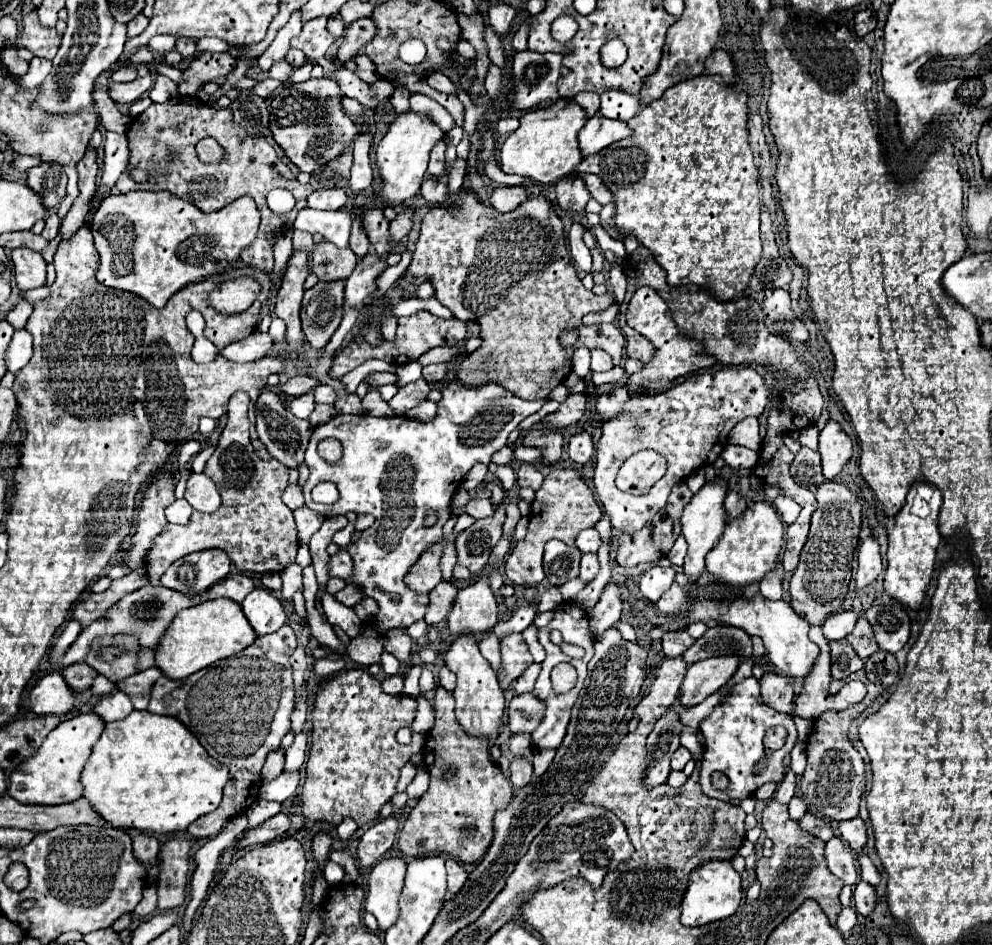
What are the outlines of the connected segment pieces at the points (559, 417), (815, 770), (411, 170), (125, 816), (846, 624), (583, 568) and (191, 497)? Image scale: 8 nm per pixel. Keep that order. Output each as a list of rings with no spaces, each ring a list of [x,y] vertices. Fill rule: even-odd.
[[[582,393],[570,395],[570,397],[560,405],[560,409],[558,409],[556,413],[546,415],[544,423],[546,423],[546,425],[552,425],[552,427],[566,427],[566,425],[570,425],[570,423],[578,423],[578,421],[582,419],[584,411],[586,411],[586,399],[584,399],[584,395],[582,395]]]
[[[856,671],[850,675],[852,679],[862,681],[868,687],[868,695],[864,701],[854,709],[846,711],[826,711],[818,719],[814,719],[812,731],[806,741],[806,757],[808,765],[802,779],[802,793],[820,793],[820,805],[816,811],[820,811],[820,817],[826,817],[828,821],[842,821],[842,819],[854,819],[858,817],[858,803],[860,795],[864,793],[864,761],[862,755],[854,749],[854,745],[848,739],[848,727],[850,721],[856,719],[862,711],[866,711],[884,691],[880,685],[874,685],[866,679],[864,671]],[[842,759],[842,761],[840,761]],[[842,769],[842,771],[840,771]]]
[[[412,111],[398,115],[394,119],[394,123],[390,125],[388,133],[384,135],[384,139],[376,147],[376,169],[382,179],[382,189],[378,191],[378,195],[392,205],[400,205],[400,203],[416,197],[420,191],[426,167],[428,167],[430,149],[442,137],[444,137],[444,133],[428,117],[422,117]]]
[[[132,711],[126,719],[108,723],[82,771],[84,797],[108,823],[152,833],[182,831],[198,817],[214,811],[220,805],[226,783],[228,767],[212,759],[182,721],[150,711]]]
[[[842,611],[842,613],[836,613],[832,617],[828,617],[822,625],[822,633],[828,641],[840,641],[844,639],[848,633],[852,633],[854,629],[854,623],[856,623],[858,615],[852,613],[852,611]]]
[[[594,553],[582,555],[582,563],[580,563],[580,579],[582,581],[592,581],[598,575],[598,557]]]
[[[192,473],[188,483],[186,483],[186,493],[184,499],[198,511],[214,513],[220,507],[220,493],[214,485],[214,481],[206,475],[196,475]]]

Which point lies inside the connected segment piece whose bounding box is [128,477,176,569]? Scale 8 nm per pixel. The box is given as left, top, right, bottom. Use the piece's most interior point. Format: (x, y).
(151, 520)

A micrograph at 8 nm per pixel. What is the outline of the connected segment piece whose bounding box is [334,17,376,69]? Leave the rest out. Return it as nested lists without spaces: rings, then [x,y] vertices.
[[[370,17],[358,19],[350,27],[346,27],[346,33],[344,33],[344,37],[338,45],[336,57],[334,57],[336,69],[342,69],[346,61],[354,59],[354,55],[362,49],[362,45],[366,45],[374,35],[376,35],[376,25]]]

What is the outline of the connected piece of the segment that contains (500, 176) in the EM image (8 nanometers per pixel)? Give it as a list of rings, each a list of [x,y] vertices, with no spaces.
[[[482,129],[482,141],[484,141],[484,147],[482,147],[482,171],[486,177],[490,177],[494,183],[498,185],[530,185],[530,179],[526,177],[518,177],[518,175],[506,175],[496,159],[494,159],[494,137],[490,135],[490,131]]]

